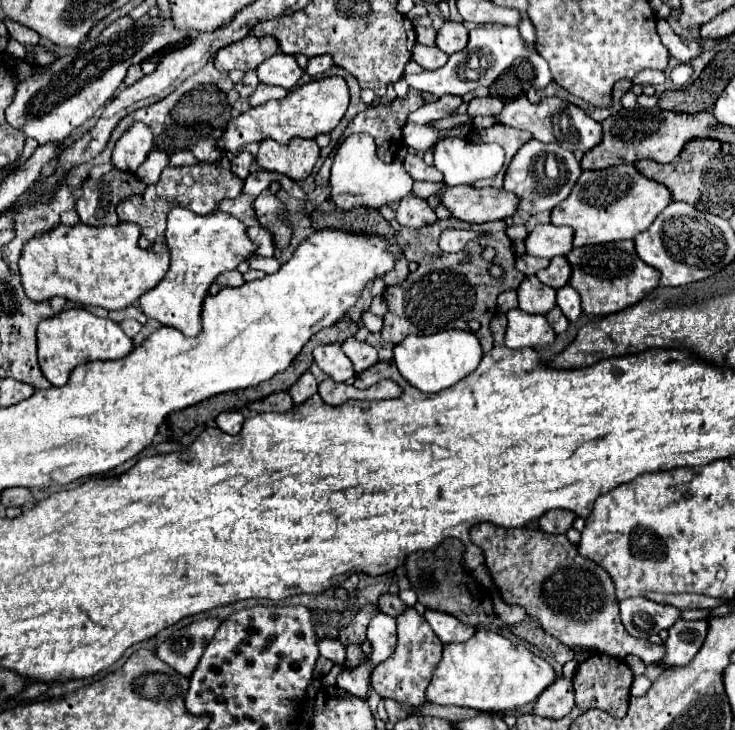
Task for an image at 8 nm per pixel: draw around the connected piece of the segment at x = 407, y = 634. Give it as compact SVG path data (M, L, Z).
M407 608L397 618L397 648L383 664L379 664L373 670L371 682L379 696L393 698L401 704L419 706L425 702L425 688L429 686L433 670L441 658L441 652L443 644L439 642L435 632L431 632L431 626L423 620L421 614L417 614L415 608Z

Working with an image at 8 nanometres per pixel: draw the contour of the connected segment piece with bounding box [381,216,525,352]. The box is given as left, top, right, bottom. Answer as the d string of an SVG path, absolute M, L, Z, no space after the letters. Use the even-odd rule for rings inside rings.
M447 218L447 220L437 220L429 228L401 228L397 232L397 242L403 248L403 254L409 262L417 262L419 268L415 272L409 272L407 280L395 286L387 286L383 292L383 300L387 302L387 312L385 312L385 324L381 330L381 338L387 344L399 344L403 338L409 334L435 334L441 330L469 330L467 320L475 318L481 322L481 328L477 332L479 342L483 346L483 352L489 352L493 348L493 338L489 332L489 322L493 318L495 310L495 298L503 290L517 288L521 280L525 278L521 272L515 270L515 254L511 252L511 240L505 234L505 222L487 222L487 224L467 224L461 222L459 218ZM443 228L463 228L463 230L473 230L481 232L487 236L479 236L467 244L465 250L457 254L447 254L441 252L437 240L443 232ZM485 246L493 246L497 250L497 256L493 262L485 262L481 258L481 252ZM433 254L441 254L441 258L433 258ZM491 264L497 264L505 270L501 278L493 278L489 274ZM483 290L489 298L487 302L477 302L477 292Z

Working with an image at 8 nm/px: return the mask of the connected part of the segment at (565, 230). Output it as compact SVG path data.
M537 224L525 238L525 248L527 254L531 256L553 258L569 254L571 242L573 242L573 230L569 226Z

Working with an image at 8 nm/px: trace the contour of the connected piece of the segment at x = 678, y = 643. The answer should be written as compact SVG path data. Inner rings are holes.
M677 620L669 628L669 638L665 642L667 656L663 668L687 664L703 646L707 636L707 620Z

